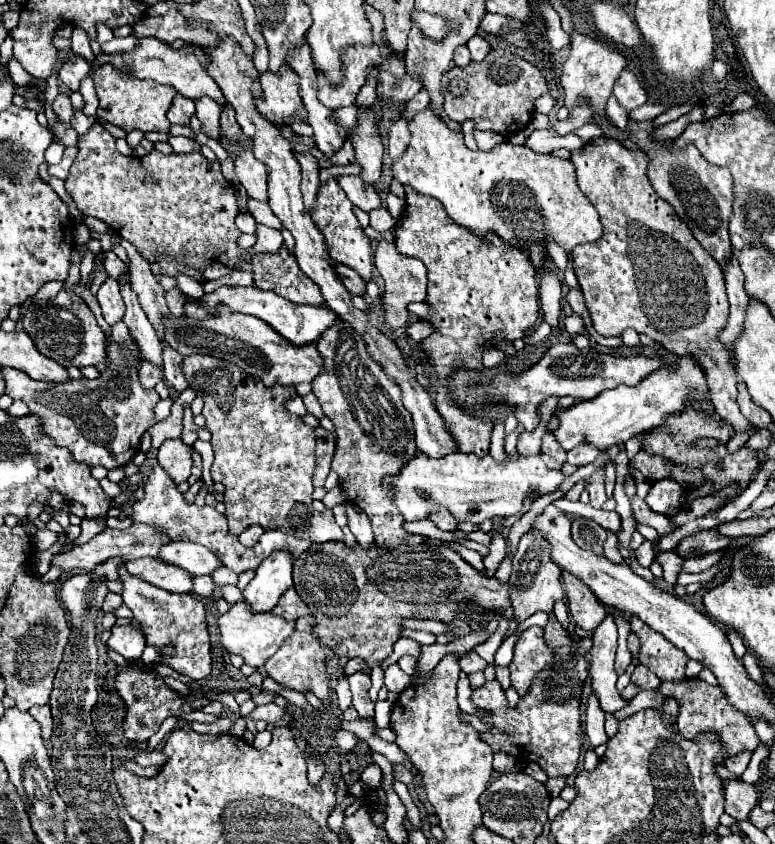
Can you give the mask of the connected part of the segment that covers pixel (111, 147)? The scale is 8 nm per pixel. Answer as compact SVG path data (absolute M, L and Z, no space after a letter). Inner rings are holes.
M95 122L85 134L79 136L77 142L77 158L71 166L71 174L65 180L65 188L75 200L77 208L85 216L93 216L109 224L113 230L119 232L121 238L127 238L131 244L135 244L143 258L149 260L151 272L155 276L177 276L187 274L195 278L197 282L207 282L221 278L229 274L231 270L251 272L253 282L261 290L275 290L279 296L297 302L297 304L315 304L323 306L325 298L321 296L321 290L315 282L311 282L297 266L295 258L289 254L285 244L275 254L257 254L249 261L243 261L246 250L237 246L237 240L241 236L241 230L235 226L235 216L239 214L237 198L233 186L223 178L221 166L217 162L209 162L203 154L161 154L153 150L151 154L137 158L137 156L123 156L115 148L115 138L99 124Z

